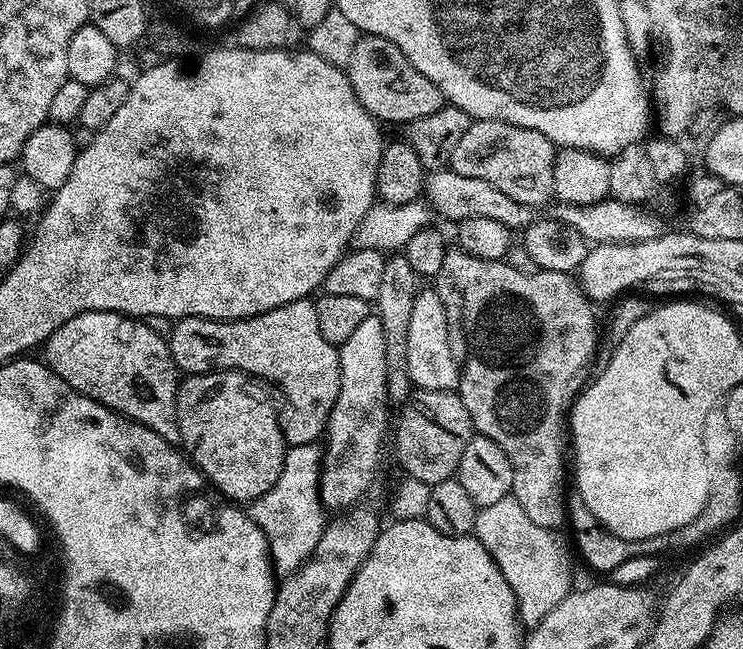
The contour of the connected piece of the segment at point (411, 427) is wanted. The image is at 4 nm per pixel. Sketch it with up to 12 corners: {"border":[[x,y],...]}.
{"border":[[413,391],[394,420],[403,475],[453,479],[474,435],[459,391]]}

